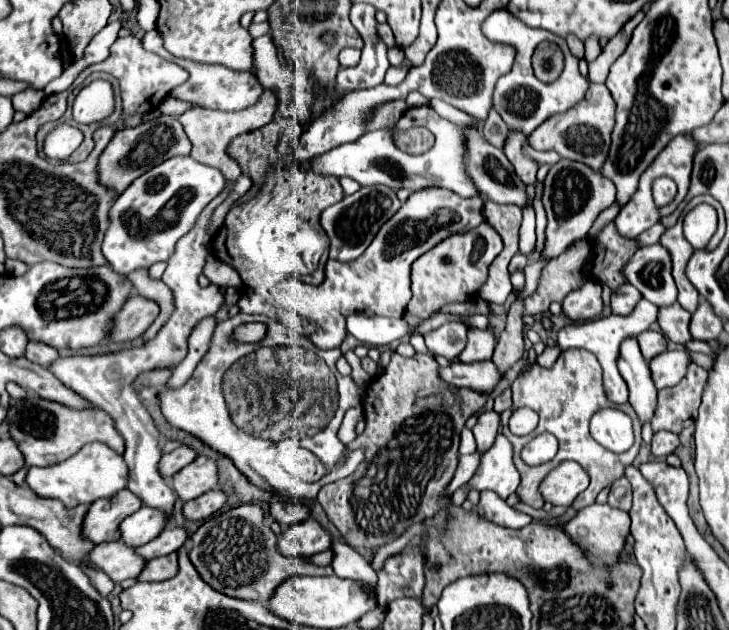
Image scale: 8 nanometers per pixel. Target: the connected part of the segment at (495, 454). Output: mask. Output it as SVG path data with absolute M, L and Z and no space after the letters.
M498 434L494 446L482 454L480 466L468 482L474 490L494 490L498 496L508 498L520 484L520 474L512 462L512 444Z

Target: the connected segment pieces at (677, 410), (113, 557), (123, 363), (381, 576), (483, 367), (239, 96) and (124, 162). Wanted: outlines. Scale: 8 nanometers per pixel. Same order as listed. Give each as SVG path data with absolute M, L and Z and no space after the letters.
M694 362L688 364L684 378L676 386L658 392L658 406L652 416L652 430L658 432L664 426L676 426L676 432L680 434L686 426L694 424L706 380L708 372L704 368Z
M120 540L94 546L88 558L96 568L106 572L112 582L122 582L126 578L138 578L138 574L142 572L146 564L142 556L136 556L136 552L128 548L126 544L120 544Z
M226 182L224 192L202 212L196 228L192 232L188 232L188 236L178 240L176 250L168 260L168 268L162 274L162 282L172 290L174 310L172 310L170 318L166 320L166 324L156 334L156 338L146 342L140 348L128 348L128 350L120 350L120 352L114 352L114 354L58 358L56 364L52 364L52 368L50 368L50 372L62 384L66 384L78 396L82 396L88 404L108 412L108 416L116 424L116 430L126 440L124 460L126 460L126 464L130 468L128 490L134 492L142 500L144 506L158 508L164 514L172 514L172 506L176 502L176 496L174 496L172 488L168 488L168 482L158 472L158 460L162 456L160 446L158 446L158 436L160 434L158 434L150 414L144 413L137 393L132 389L132 382L142 372L150 372L150 370L156 370L156 368L174 368L174 366L178 366L188 354L188 338L190 338L194 326L200 320L204 320L208 316L214 316L220 310L220 306L224 304L224 296L220 294L218 286L210 284L210 286L202 288L198 284L198 276L202 274L202 266L206 262L204 258L208 256L210 236L208 236L206 230L208 230L208 224L210 224L212 210L230 194L232 186L234 184Z
M408 546L404 554L398 554L394 558L388 558L384 564L384 570L378 572L378 604L386 608L394 598L420 598L424 588L424 570L422 570L422 550L420 546Z
M492 360L488 362L472 362L472 364L464 364L464 362L450 362L448 366L440 366L440 378L456 388L472 388L472 390L480 390L480 392L492 392L496 388L496 384L500 382L500 374L494 366Z
M150 30L144 34L142 38L142 46L166 60L172 60L176 62L178 66L182 66L184 70L188 70L188 80L180 86L176 86L172 90L170 96L174 96L176 100L182 100L182 102L192 102L196 106L202 106L202 108L212 108L212 110L244 110L248 106L252 106L260 94L262 94L262 86L260 82L250 74L250 72L242 72L242 70L232 70L232 68L226 68L226 66L220 66L220 64L196 64L192 60L184 60L184 58L176 58L172 56L168 50L164 50L164 44L162 44L162 36L156 32L156 30Z
M162 114L136 128L128 128L128 130L122 130L112 136L106 150L100 154L100 162L96 166L98 182L104 188L120 194L124 188L128 188L128 184L132 184L132 180L136 180L144 172L148 172L156 164L160 164L168 158L174 158L174 156L188 156L190 148L192 148L192 144L188 142L188 136L184 134L180 122L174 116Z

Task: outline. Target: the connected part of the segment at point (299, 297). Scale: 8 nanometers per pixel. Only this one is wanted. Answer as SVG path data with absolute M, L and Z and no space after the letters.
M422 188L402 204L402 208L382 224L366 252L348 264L328 260L326 278L320 286L304 284L298 278L288 278L274 290L276 304L280 308L296 310L302 318L310 318L318 324L318 332L310 340L320 350L338 348L346 336L346 316L352 312L364 312L368 316L392 316L400 318L400 296L384 292L400 292L400 284L410 284L410 266L424 252L434 248L444 238L468 232L476 228L482 216L484 200L480 196L462 198L444 188Z

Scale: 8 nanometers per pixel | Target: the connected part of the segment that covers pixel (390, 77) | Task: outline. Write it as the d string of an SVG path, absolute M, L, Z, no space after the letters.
M404 60L402 66L399 67L390 66L390 68L388 68L388 72L386 72L384 84L388 84L388 86L398 86L398 84L400 84L407 76L412 67L410 60Z

